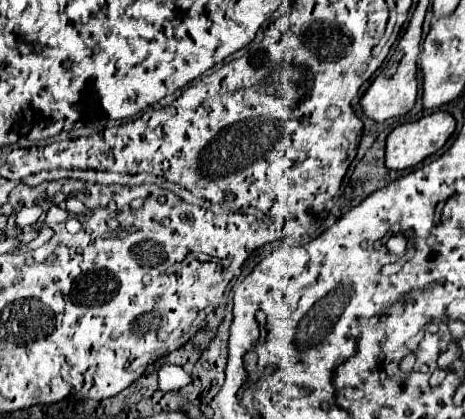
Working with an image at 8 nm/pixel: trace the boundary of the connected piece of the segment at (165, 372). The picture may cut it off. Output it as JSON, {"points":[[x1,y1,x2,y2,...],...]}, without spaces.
{"points":[[165,364,159,370,159,390,163,392,171,392,171,390,179,390,183,386,187,386,191,382,191,376,175,364]]}

